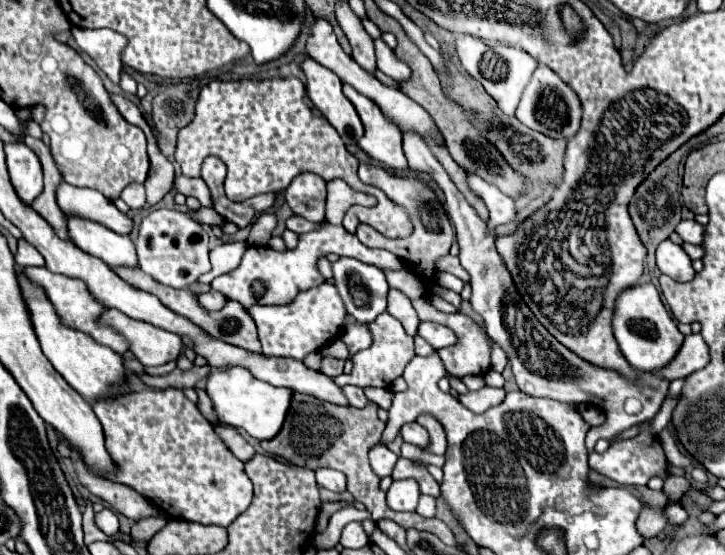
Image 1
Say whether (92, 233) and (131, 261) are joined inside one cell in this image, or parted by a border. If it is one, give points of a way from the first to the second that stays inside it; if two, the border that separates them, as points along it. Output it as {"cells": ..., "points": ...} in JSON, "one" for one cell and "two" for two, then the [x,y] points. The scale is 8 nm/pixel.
{"cells":"one","points":[[112,249]]}

